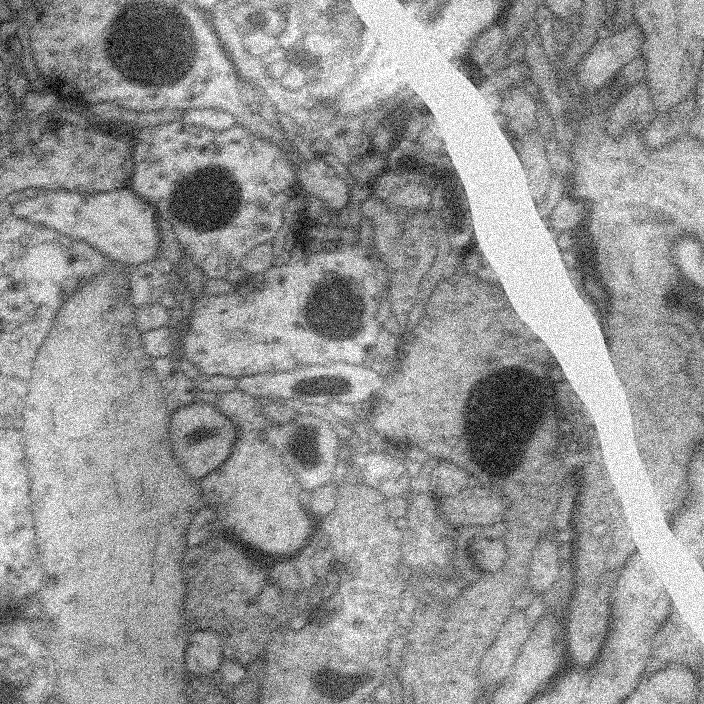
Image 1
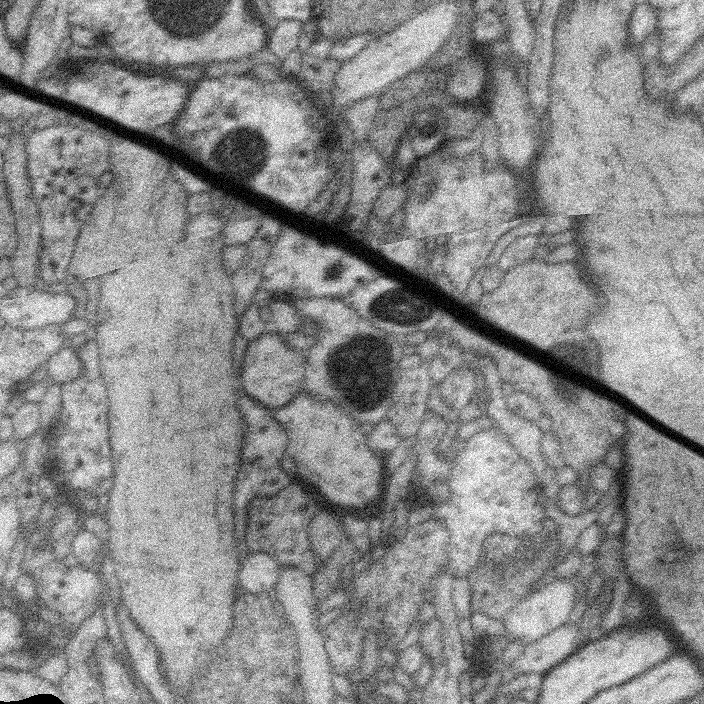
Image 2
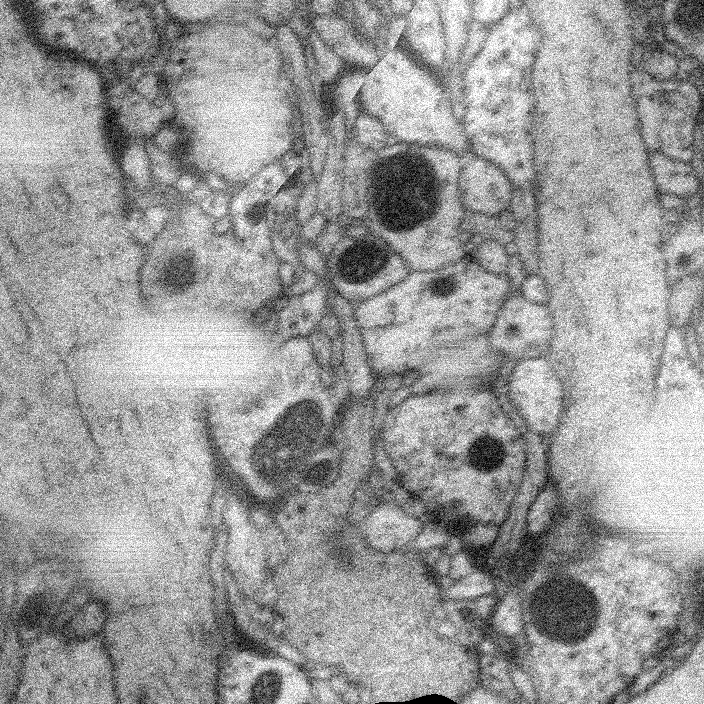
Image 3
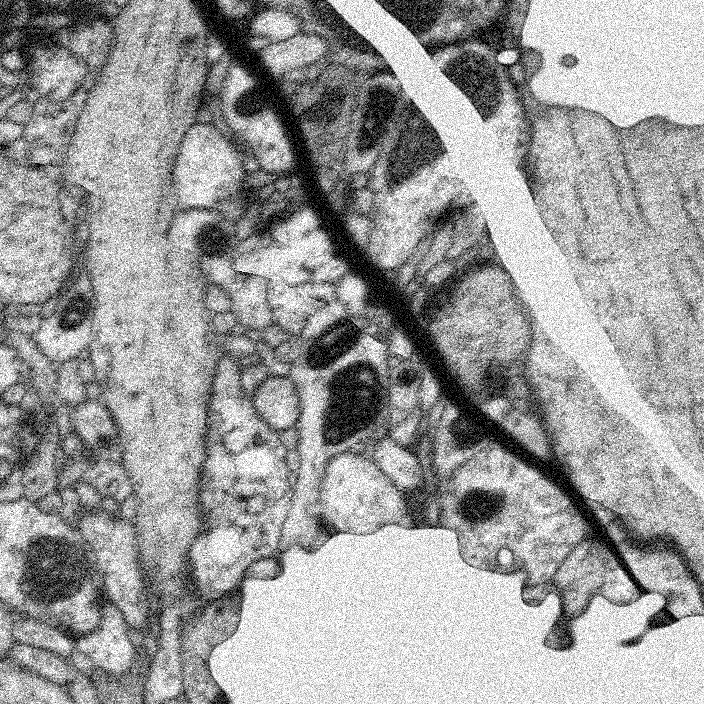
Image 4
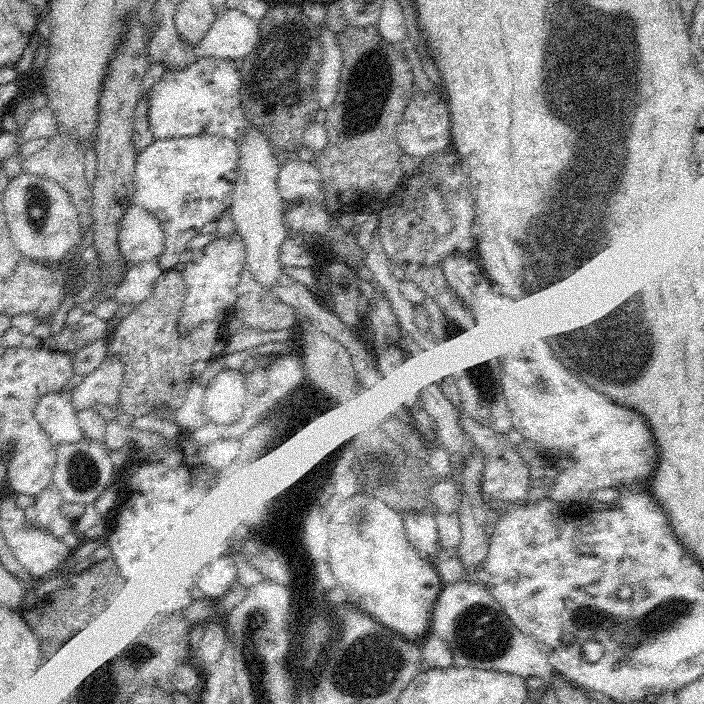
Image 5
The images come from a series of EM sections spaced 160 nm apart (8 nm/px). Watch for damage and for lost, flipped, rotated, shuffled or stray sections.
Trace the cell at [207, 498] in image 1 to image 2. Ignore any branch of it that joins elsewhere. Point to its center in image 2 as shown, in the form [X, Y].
[327, 449]

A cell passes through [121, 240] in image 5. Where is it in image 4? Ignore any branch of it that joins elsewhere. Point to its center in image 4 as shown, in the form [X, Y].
[205, 244]

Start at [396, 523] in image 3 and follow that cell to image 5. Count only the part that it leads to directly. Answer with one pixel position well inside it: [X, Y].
[234, 36]

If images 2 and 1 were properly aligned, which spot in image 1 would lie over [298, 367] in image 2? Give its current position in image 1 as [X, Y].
[240, 434]

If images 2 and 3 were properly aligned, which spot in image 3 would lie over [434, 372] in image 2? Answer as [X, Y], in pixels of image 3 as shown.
[331, 193]

